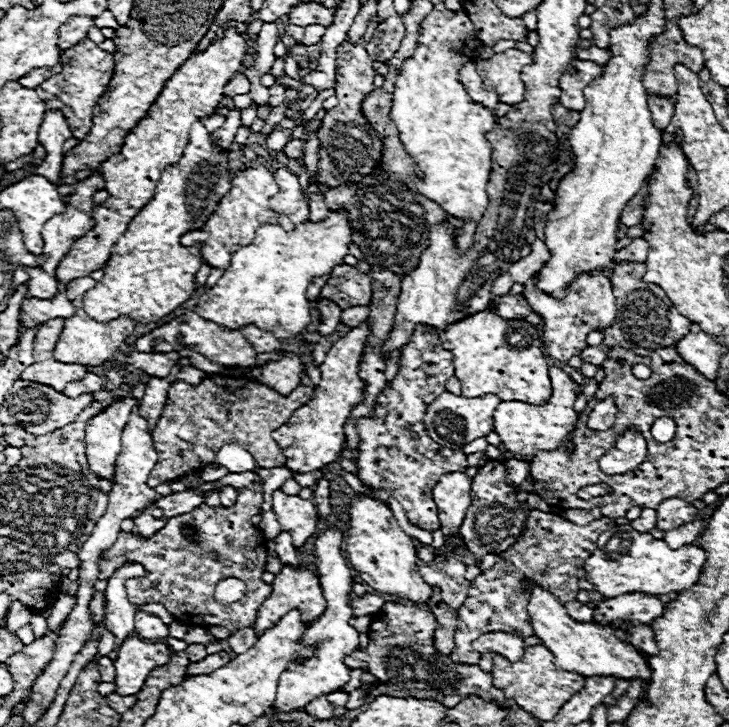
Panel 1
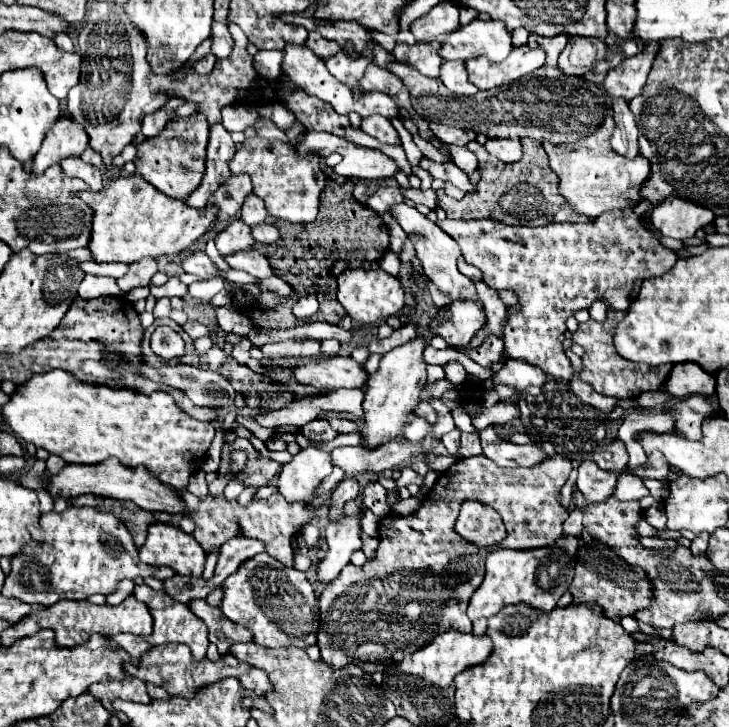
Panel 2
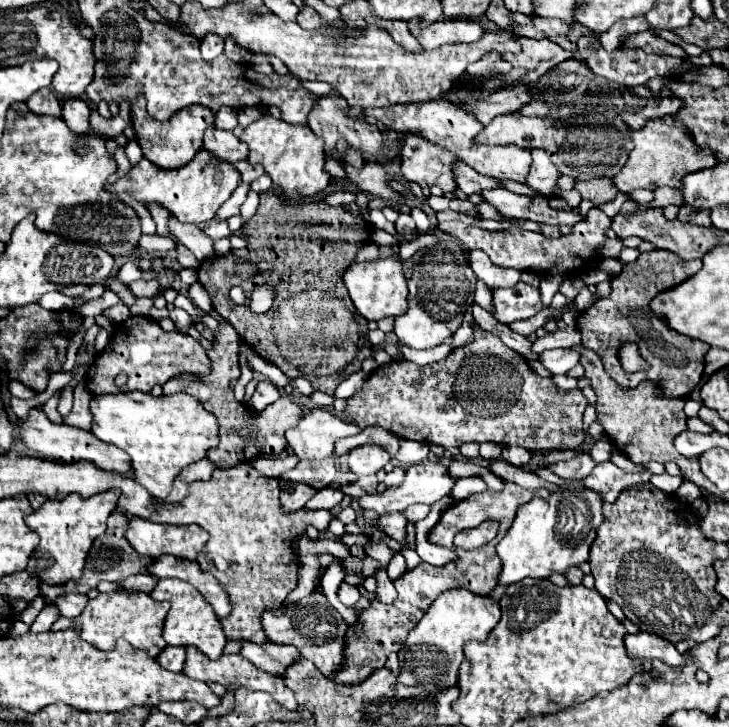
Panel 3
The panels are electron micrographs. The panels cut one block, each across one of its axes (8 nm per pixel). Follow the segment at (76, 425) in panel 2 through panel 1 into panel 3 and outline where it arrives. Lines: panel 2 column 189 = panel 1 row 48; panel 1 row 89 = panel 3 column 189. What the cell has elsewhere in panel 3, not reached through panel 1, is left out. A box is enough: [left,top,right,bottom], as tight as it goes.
[90,392,218,500]

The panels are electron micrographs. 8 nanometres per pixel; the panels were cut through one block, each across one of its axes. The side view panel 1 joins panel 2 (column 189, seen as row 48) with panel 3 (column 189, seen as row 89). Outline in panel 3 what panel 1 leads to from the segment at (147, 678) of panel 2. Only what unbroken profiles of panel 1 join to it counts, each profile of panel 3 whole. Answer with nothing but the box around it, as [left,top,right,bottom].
[184,646,296,710]

